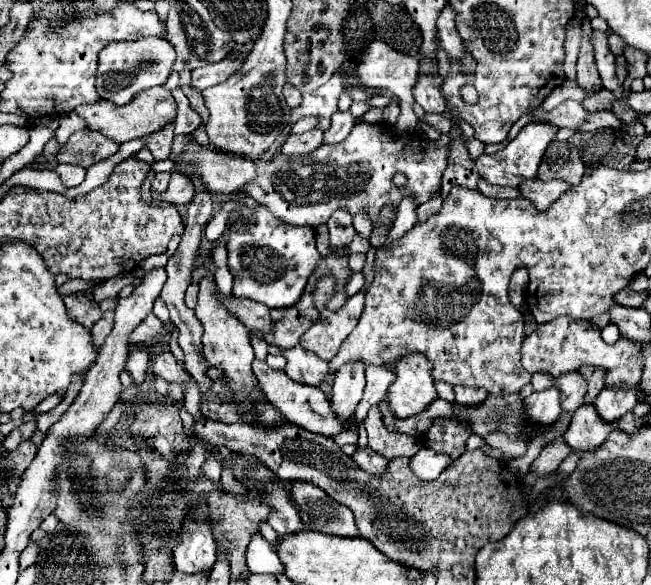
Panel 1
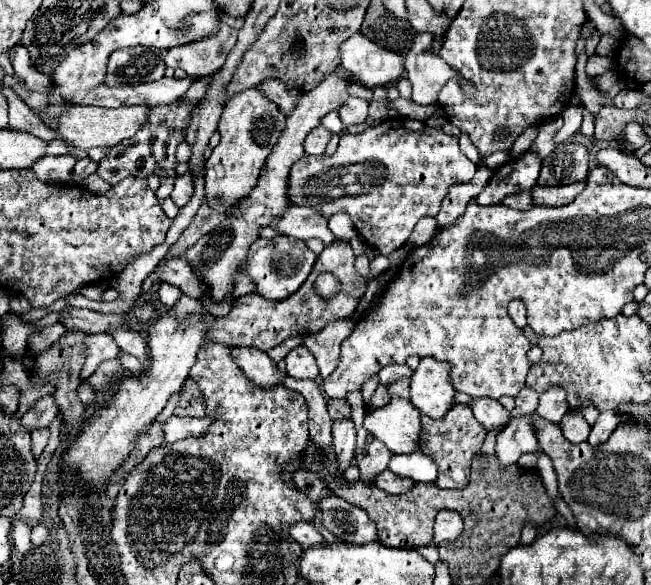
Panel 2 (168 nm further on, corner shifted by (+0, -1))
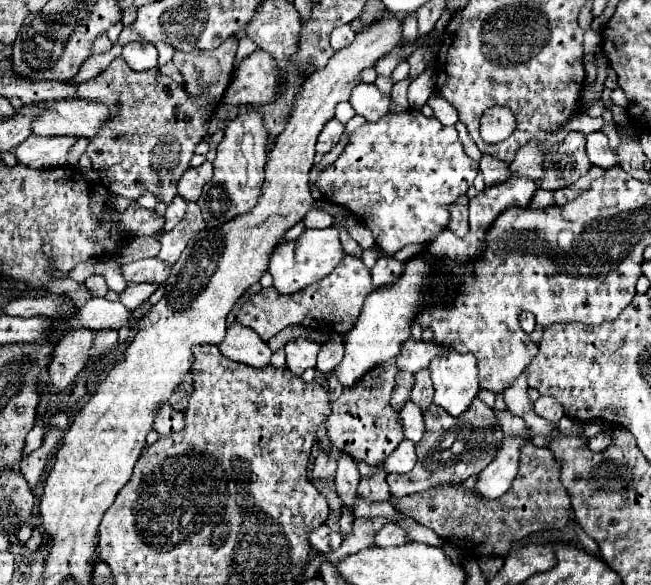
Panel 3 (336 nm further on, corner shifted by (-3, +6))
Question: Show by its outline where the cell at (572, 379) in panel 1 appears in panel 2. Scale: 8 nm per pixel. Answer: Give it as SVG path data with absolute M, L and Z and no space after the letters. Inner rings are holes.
M550 387L540 395L540 405L536 413L552 423L560 423L560 419L568 413L568 403L562 387Z

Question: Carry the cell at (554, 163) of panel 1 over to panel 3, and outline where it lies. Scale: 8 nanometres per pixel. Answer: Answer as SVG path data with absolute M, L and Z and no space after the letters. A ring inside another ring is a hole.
M571 132L555 152L545 156L545 176L539 180L539 188L551 192L565 188L587 174L589 168L591 162L585 152L585 134Z

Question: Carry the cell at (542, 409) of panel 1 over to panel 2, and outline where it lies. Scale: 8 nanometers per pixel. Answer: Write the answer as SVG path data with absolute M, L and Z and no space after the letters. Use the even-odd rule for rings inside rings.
M514 417L504 431L496 437L496 459L498 465L504 469L520 459L524 453L538 453L538 443L536 443L536 433L530 427L528 417Z

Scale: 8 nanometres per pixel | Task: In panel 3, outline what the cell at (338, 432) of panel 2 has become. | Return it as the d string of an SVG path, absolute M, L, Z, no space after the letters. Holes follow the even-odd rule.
M345 452L339 454L335 486L337 486L337 494L341 496L341 506L353 506L355 504L359 478L361 476L357 470L357 462L351 460L351 456L345 456Z

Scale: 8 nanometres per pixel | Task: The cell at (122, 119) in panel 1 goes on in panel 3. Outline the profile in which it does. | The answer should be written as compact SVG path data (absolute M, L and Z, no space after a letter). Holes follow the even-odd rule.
M83 98L57 100L35 120L33 132L41 136L75 136L93 140L107 120L111 120L111 114L103 102L87 102Z

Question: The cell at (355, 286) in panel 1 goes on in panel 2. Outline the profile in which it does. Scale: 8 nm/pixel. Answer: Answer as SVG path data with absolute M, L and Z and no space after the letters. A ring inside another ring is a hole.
M376 255L372 259L372 273L376 273L376 277L386 273L388 267L390 267L390 257L388 255Z

